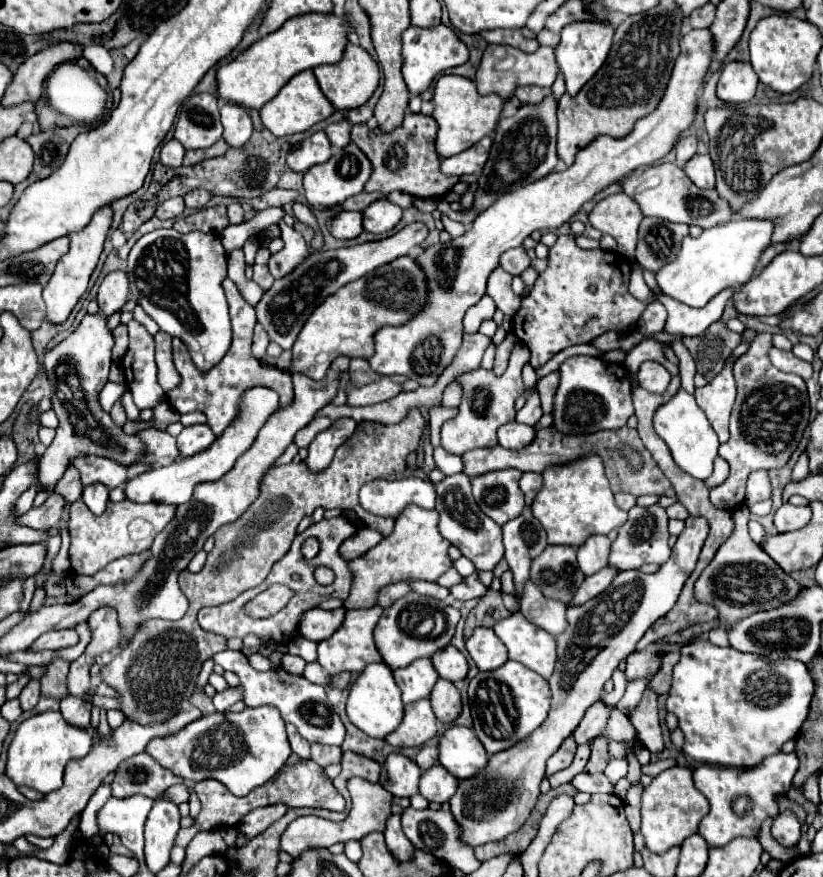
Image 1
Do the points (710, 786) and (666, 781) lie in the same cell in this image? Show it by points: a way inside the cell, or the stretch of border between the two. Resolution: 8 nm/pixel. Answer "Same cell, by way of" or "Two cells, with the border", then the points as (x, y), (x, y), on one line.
Two cells, with the border (693, 768), (695, 786), (705, 795), (710, 804), (709, 813), (701, 820), (698, 833)

